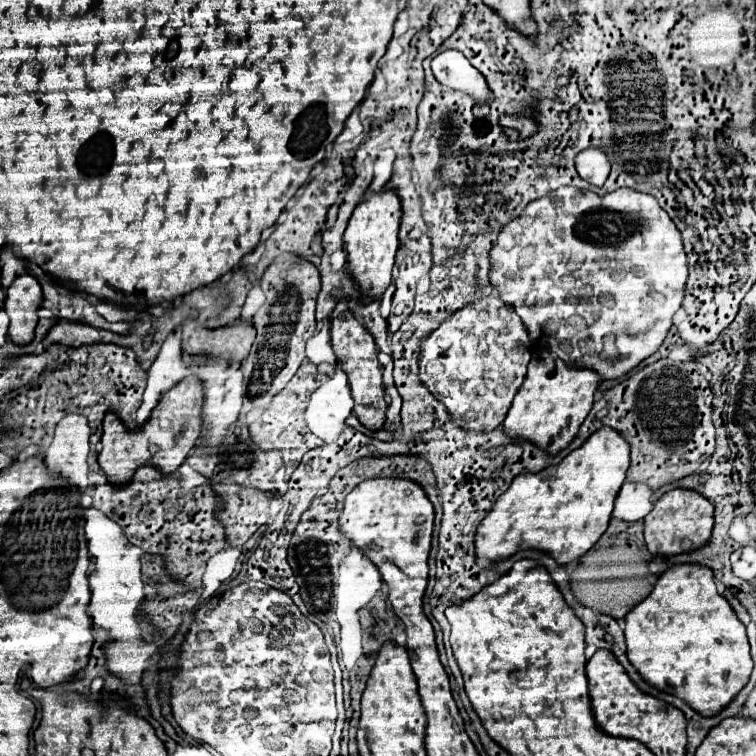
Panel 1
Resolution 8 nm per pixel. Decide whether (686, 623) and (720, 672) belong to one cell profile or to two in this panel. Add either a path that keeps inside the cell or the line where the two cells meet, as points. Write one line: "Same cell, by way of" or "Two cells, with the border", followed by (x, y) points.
Same cell, by way of (720, 663)

